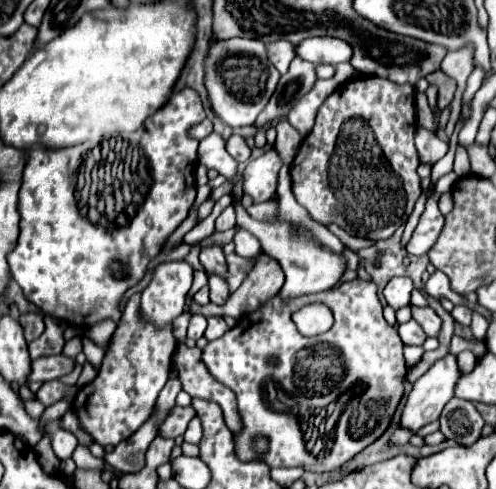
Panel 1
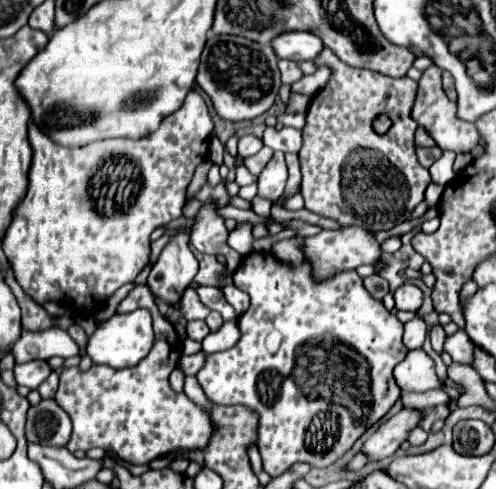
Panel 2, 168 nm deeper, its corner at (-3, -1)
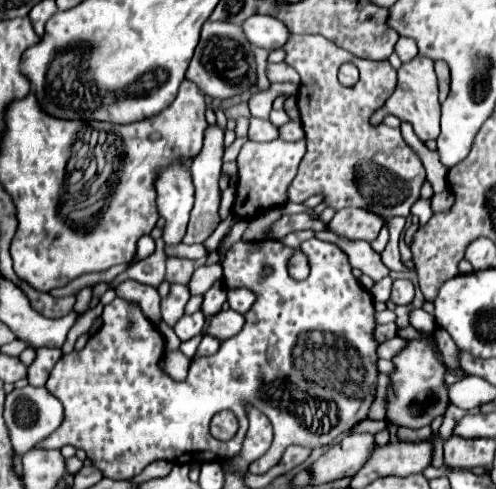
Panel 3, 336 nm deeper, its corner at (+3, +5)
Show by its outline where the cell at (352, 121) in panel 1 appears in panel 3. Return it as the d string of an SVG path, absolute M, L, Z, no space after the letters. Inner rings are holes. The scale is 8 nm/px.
M292 34L282 50L286 52L284 62L302 78L298 110L308 140L306 156L288 190L290 202L304 204L310 196L324 194L324 202L334 210L356 206L384 218L408 218L412 204L420 198L426 170L418 154L404 142L396 116L388 116L376 126L370 122L370 116L394 92L396 70L388 60L358 58L322 36ZM344 62L352 62L360 70L358 84L350 88L338 82L338 68Z

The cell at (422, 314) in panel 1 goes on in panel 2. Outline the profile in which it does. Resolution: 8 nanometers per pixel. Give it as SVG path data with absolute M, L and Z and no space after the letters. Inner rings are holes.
M458 330L452 336L446 336L444 340L444 350L452 356L454 362L462 362L462 364L472 364L472 340L468 338L466 330Z

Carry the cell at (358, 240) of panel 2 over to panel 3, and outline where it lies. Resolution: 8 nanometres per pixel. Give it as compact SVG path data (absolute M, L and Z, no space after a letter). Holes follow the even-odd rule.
M342 208L330 222L330 230L346 236L350 240L366 240L372 242L380 228L384 226L384 218L362 208Z

